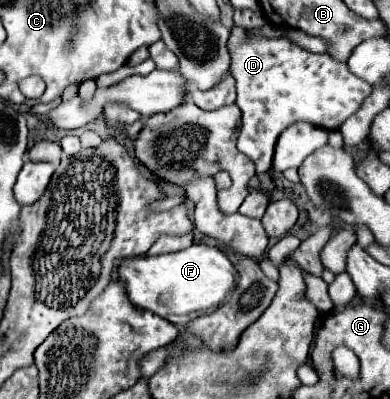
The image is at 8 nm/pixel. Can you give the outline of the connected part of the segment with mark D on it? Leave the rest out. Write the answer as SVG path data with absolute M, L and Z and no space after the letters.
M233 27L231 37L229 37L229 53L233 55L231 59L231 71L237 81L237 105L243 111L243 125L239 131L237 147L243 151L257 167L257 173L269 171L273 153L275 153L275 143L279 135L295 121L311 121L313 125L333 131L337 129L347 117L351 117L363 99L371 93L369 83L363 79L355 77L349 69L347 63L337 63L333 61L327 53L317 55L309 53L297 45L293 45L289 39L245 39L245 29Z

